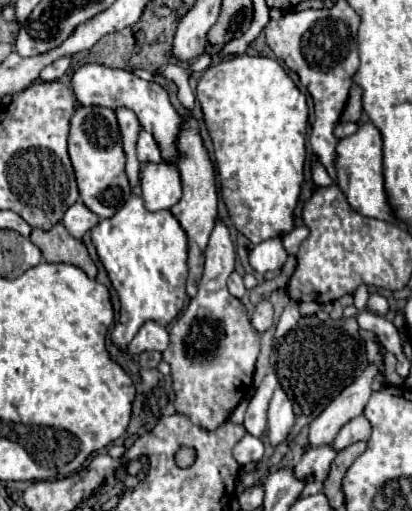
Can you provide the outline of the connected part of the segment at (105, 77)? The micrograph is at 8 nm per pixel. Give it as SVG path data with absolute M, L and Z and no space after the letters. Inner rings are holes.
M86 63L72 75L72 89L76 93L76 99L84 107L100 105L100 107L110 107L110 109L118 109L118 107L132 109L136 113L136 117L140 119L140 125L144 129L148 129L148 133L152 133L156 137L156 141L160 141L160 147L164 149L162 159L174 161L174 163L178 161L174 139L180 131L182 117L178 115L178 111L170 103L170 97L162 85L158 85L154 81L142 81L124 69L104 67L100 63Z

